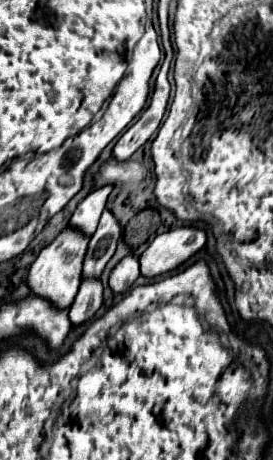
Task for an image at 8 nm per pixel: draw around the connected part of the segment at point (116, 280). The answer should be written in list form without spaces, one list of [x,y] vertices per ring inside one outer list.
[[[127,255],[113,271],[109,277],[109,287],[113,293],[125,293],[131,289],[135,279],[139,277],[139,261],[133,255]]]

